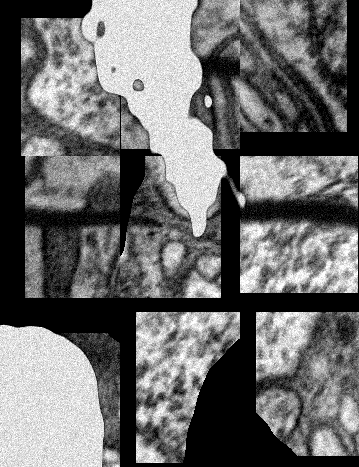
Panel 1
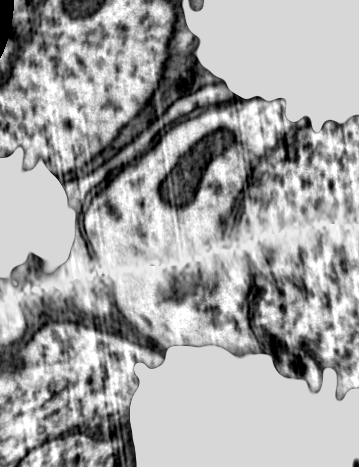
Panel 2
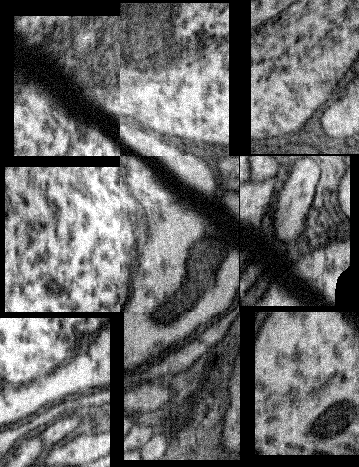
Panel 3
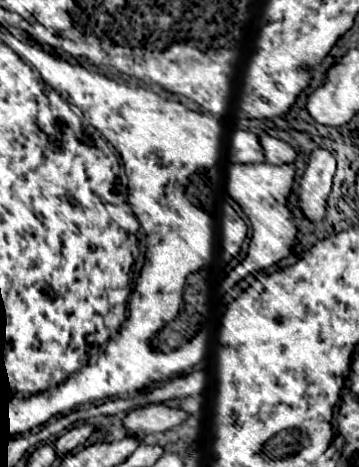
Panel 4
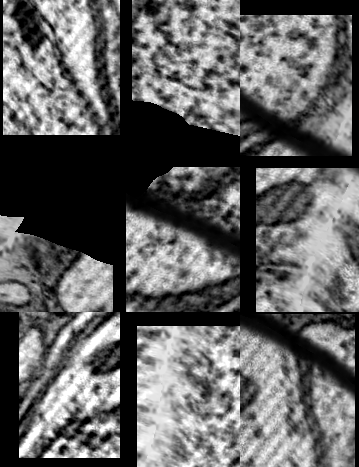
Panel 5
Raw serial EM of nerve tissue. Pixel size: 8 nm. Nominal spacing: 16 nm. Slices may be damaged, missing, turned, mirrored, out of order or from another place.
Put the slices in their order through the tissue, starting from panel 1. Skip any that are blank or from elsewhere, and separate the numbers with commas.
1, 5, 2, 4, 3

